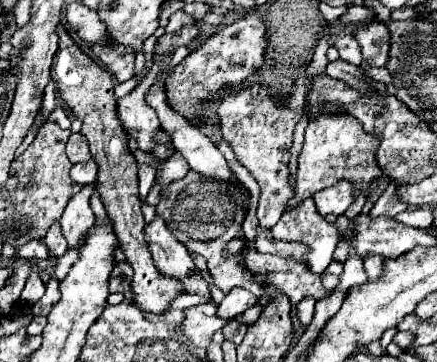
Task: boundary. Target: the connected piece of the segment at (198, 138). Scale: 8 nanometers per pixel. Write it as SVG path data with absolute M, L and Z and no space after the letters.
M153 85L153 87L151 87L151 91L147 93L147 103L157 111L161 127L163 127L167 133L171 133L171 137L173 137L173 147L175 147L175 151L179 151L179 153L187 159L187 163L189 163L189 167L191 167L193 171L197 171L197 173L201 173L203 177L209 177L209 179L237 181L235 175L231 173L231 169L229 169L229 165L227 165L223 153L211 143L211 139L209 139L201 129L189 125L179 113L175 113L175 111L167 105L165 89L163 89L161 85Z

